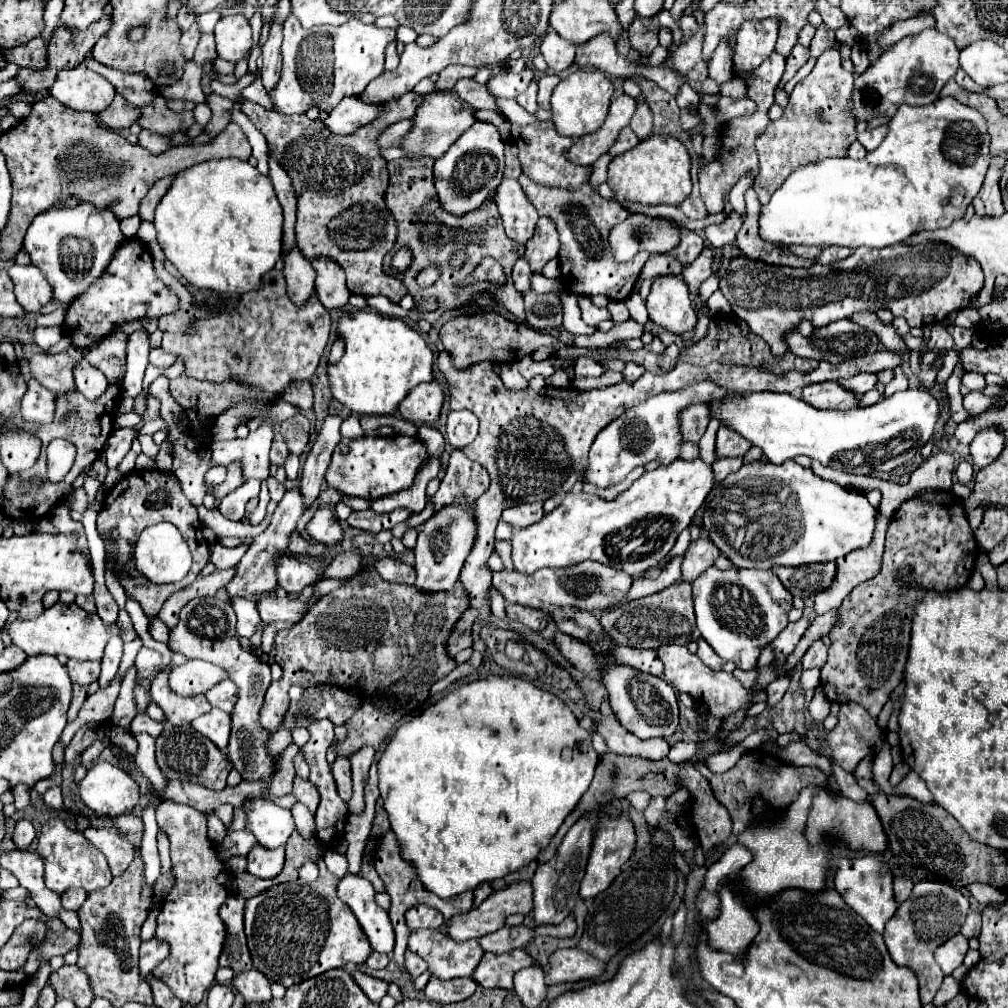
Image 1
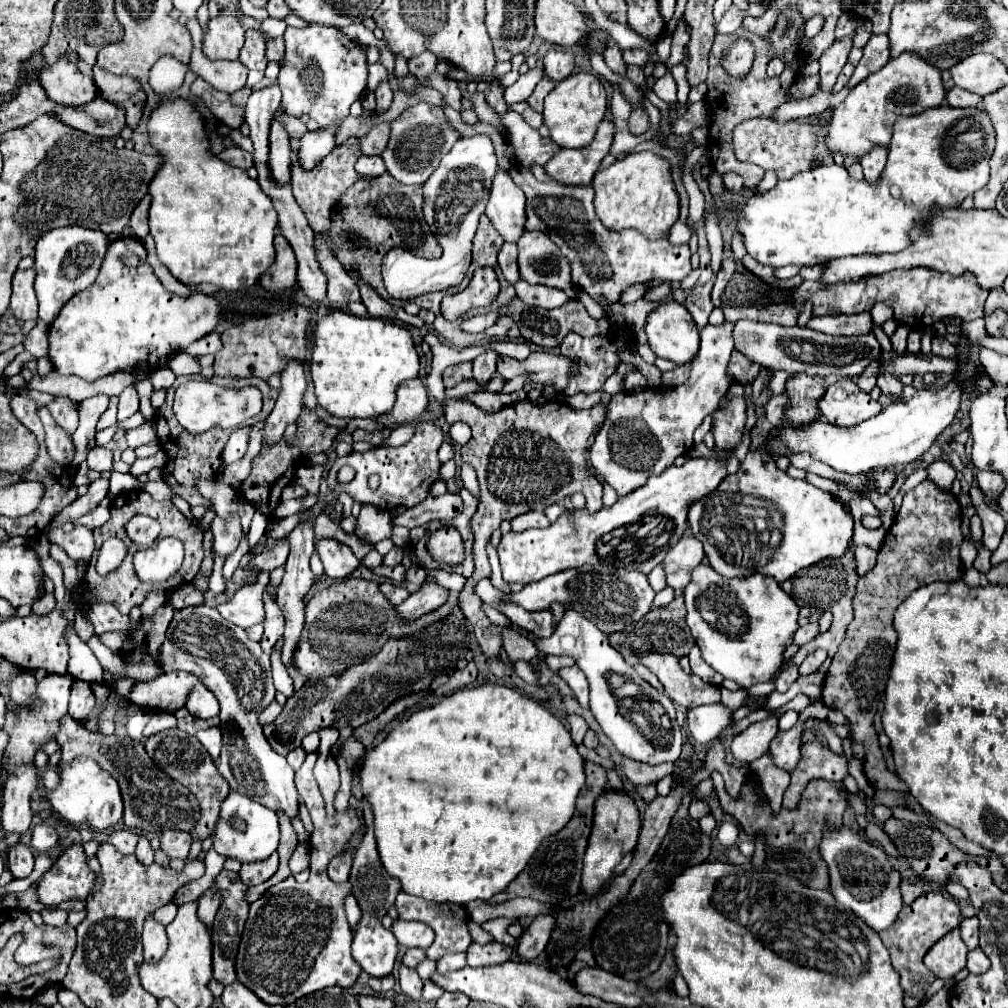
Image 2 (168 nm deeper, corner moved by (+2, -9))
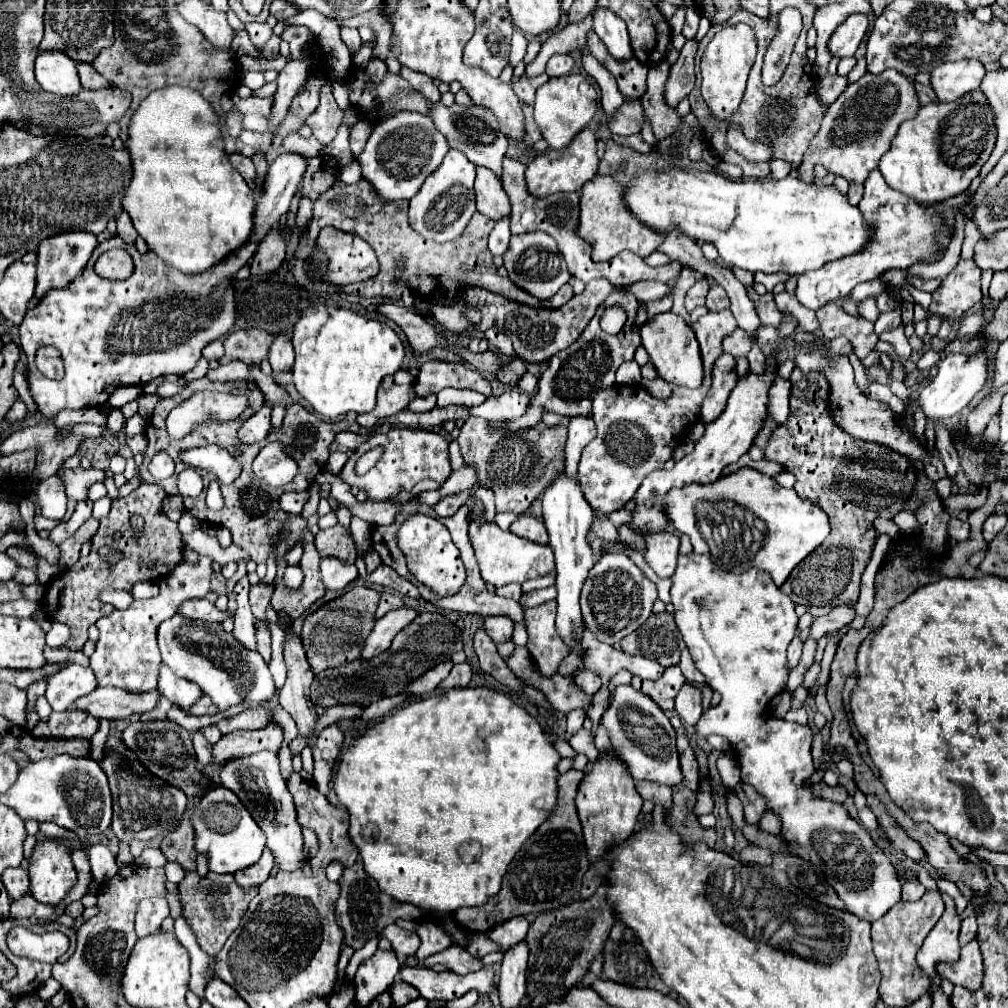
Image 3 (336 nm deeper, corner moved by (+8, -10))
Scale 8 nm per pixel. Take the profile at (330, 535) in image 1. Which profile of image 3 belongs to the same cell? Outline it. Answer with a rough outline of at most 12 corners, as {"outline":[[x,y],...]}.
{"outline":[[322,558],[326,588],[344,590],[358,578],[354,564]]}

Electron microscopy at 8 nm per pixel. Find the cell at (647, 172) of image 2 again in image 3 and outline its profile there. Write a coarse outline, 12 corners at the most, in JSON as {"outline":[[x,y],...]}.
{"outline":[[594,176],[580,194],[576,234],[592,260],[646,258],[664,242],[624,206],[624,186]]}

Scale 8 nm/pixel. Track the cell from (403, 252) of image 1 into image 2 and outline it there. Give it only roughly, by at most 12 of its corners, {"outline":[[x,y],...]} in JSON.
{"outline":[[462,137],[424,185],[424,219],[444,255],[382,259],[390,297],[462,283],[498,159]]}

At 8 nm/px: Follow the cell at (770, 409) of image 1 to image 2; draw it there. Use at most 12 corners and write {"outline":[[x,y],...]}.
{"outline":[[960,387],[918,391],[854,427],[784,421],[768,461],[842,473],[908,465],[952,423]]}

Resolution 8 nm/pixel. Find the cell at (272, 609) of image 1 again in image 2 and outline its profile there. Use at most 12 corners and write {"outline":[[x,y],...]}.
{"outline":[[269,573],[240,587],[216,609],[244,629],[264,623]]}

